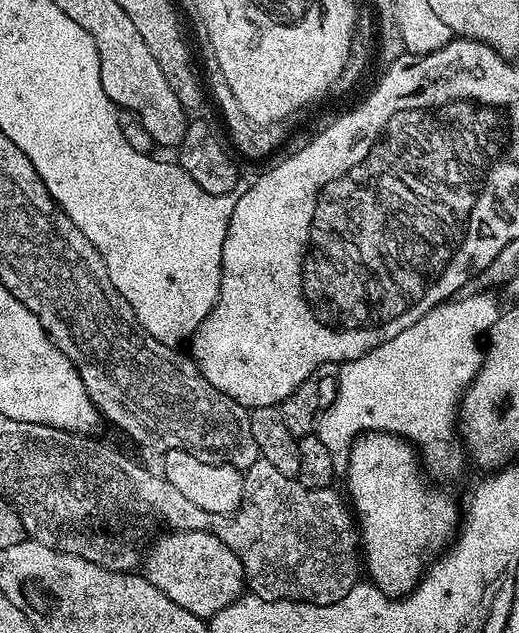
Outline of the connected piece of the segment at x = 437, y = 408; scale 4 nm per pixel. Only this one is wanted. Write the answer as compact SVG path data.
M480 291L484 292L476 292L473 296L461 295L459 298L445 300L444 303L431 308L426 314L422 314L422 318L418 318L418 322L414 322L414 326L406 326L406 330L402 330L402 334L394 334L394 338L390 338L390 342L382 342L382 346L378 346L374 350L362 354L362 358L346 360L343 364L339 365L340 385L338 386L338 394L334 398L330 410L326 410L326 414L322 414L320 423L316 425L316 431L314 433L322 442L322 446L326 446L326 450L330 450L330 454L334 458L334 470L338 474L347 473L352 442L365 432L390 432L394 436L399 436L411 442L417 449L424 448L424 456L422 452L423 467L425 469L428 467L436 476L456 476L459 474L460 467L463 466L464 460L466 461L464 446L461 437L458 435L458 409L460 400L463 398L464 391L468 389L469 382L476 376L476 371L480 369L480 364L484 360L482 341L487 337L488 331L494 326L494 322L499 318L502 311L501 301L499 299L496 301L488 293L491 291Z

